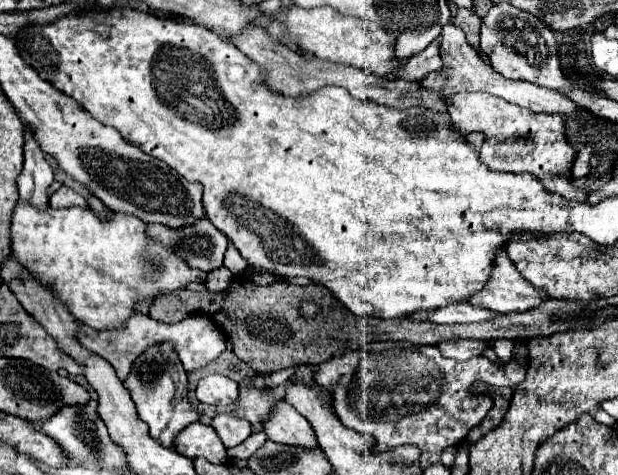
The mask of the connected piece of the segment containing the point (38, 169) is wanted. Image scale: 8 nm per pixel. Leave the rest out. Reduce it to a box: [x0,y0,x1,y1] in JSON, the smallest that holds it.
[18,128,54,208]

